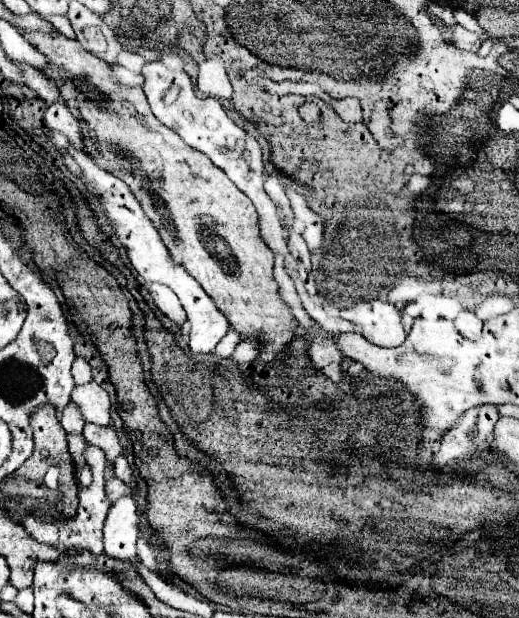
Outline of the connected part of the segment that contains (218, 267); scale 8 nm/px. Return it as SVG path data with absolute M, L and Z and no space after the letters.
M22 33L24 39L46 55L48 63L44 69L38 69L42 75L52 79L66 107L80 123L80 133L84 139L86 153L96 161L96 165L118 179L122 179L144 213L158 229L162 243L166 245L172 261L186 267L186 271L202 285L202 289L212 297L220 313L228 319L230 329L240 333L240 337L260 337L262 349L258 361L276 363L284 359L288 347L296 335L296 319L278 293L278 283L274 281L274 253L260 239L258 215L248 197L220 171L208 157L204 157L194 147L188 147L176 131L162 125L150 111L146 95L140 87L120 85L112 73L110 65L94 57L80 47L74 39L64 37L62 33Z

